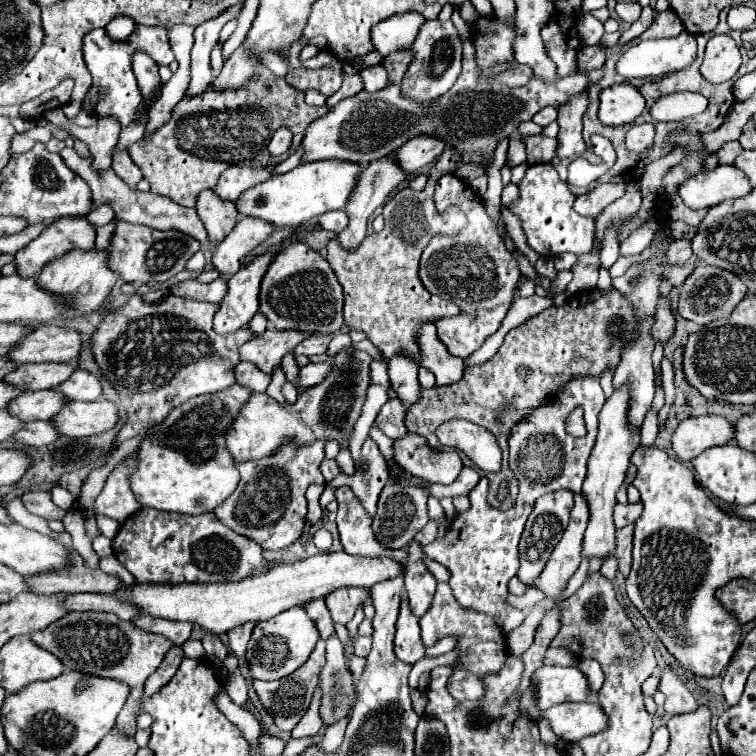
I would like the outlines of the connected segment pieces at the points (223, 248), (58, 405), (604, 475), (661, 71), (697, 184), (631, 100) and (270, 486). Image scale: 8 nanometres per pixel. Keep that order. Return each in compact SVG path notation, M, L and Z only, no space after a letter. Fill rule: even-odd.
M253 216L241 218L231 234L217 244L217 250L213 252L215 270L219 270L221 276L231 278L241 270L243 260L249 256L249 252L255 252L255 248L259 248L275 230L277 228L267 220Z
M53 388L49 390L27 390L21 396L17 396L17 400L13 400L13 404L9 404L9 410L17 416L21 416L21 420L31 422L31 420L51 420L53 416L57 416L71 400L63 394L57 392Z
M627 388L615 390L613 396L605 402L603 410L599 412L599 434L593 446L593 452L589 456L589 464L587 464L587 478L583 484L583 492L585 496L589 496L589 526L585 530L585 538L583 538L583 558L601 558L605 560L607 556L611 556L615 552L617 546L617 528L613 522L613 510L615 510L615 496L623 484L625 478L625 470L629 464L631 454L637 450L639 446L639 434L633 434L625 428L625 412L627 412Z
M681 32L669 40L639 42L631 46L617 62L617 72L631 78L659 78L693 64L697 56L695 36Z
M717 166L715 170L705 172L705 180L703 174L685 180L679 186L679 196L687 208L701 210L725 200L747 196L751 190L751 182L737 166Z
M617 84L605 88L599 100L599 120L607 126L631 124L645 108L643 94L631 84Z
M291 444L289 448L283 448L281 454L271 456L269 460L237 464L241 482L239 482L237 490L229 496L229 500L225 500L225 504L215 508L215 516L233 532L239 532L241 536L247 536L249 540L257 542L263 550L287 548L303 534L305 514L307 514L307 500L305 500L307 488L311 484L325 484L325 478L319 470L321 460L323 460L323 444L311 444L309 448L293 448L293 444ZM267 474L279 474L279 476L273 476L273 480L267 480Z

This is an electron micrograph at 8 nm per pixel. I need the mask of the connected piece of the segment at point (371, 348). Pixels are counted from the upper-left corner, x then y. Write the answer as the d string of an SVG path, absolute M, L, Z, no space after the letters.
M365 339L360 342L352 342L351 348L353 350L364 350L376 360L387 360L369 339Z

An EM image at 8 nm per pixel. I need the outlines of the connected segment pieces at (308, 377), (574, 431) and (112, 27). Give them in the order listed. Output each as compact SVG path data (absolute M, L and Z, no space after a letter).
M309 362L307 366L303 366L303 368L299 370L297 384L305 386L305 388L309 388L309 386L313 386L313 384L319 384L319 382L325 378L327 370L329 370L329 364L327 364L327 362L319 362L319 364Z
M576 408L571 414L569 414L569 418L567 418L565 424L567 424L567 434L569 434L569 436L581 438L581 436L587 434L583 420L583 410L581 408Z
M117 16L117 18L113 18L113 20L105 26L107 34L109 34L111 38L115 38L115 40L129 36L129 34L133 32L133 28L135 28L135 22L133 22L129 16Z

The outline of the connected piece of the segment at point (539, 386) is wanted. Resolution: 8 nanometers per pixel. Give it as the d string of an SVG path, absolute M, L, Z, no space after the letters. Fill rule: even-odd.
M599 288L581 290L573 294L563 306L553 306L543 310L535 318L527 320L523 326L513 328L497 354L481 366L465 370L463 378L447 388L429 388L421 390L421 400L407 410L405 426L409 432L421 434L427 438L431 448L445 450L439 444L435 430L439 424L451 418L463 418L477 426L487 428L501 448L502 462L499 472L485 472L477 469L481 476L489 480L487 501L491 507L505 511L513 506L519 491L519 482L509 468L508 440L511 430L517 422L525 420L535 408L543 406L547 400L555 398L565 390L565 384L571 376L595 376L601 378L603 370L615 370L625 344L631 344L639 336L639 316L635 314L633 304L625 296L609 296ZM525 364L529 368L527 378L519 378L517 366ZM501 404L513 404L513 416L503 422L493 420L493 412ZM499 482L509 482L509 496L499 502L496 498Z

